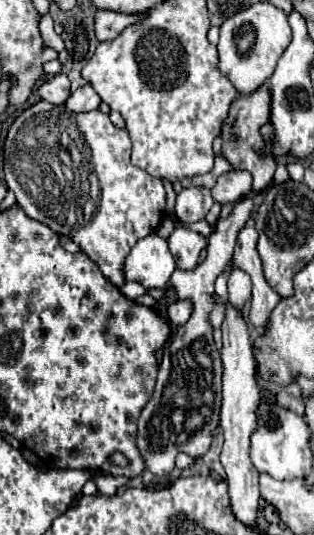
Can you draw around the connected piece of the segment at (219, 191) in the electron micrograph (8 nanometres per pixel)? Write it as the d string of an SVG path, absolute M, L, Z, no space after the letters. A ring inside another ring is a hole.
M230 170L222 174L212 188L212 198L220 204L236 204L240 198L252 192L250 172L246 170Z

